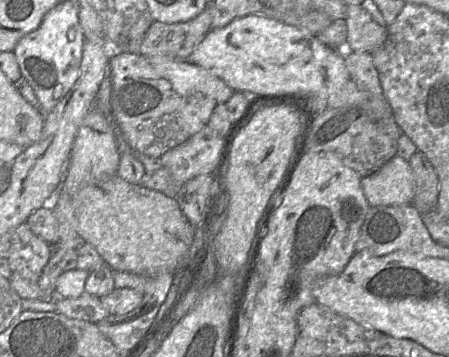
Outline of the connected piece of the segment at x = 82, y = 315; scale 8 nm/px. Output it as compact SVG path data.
M86 292L78 298L54 297L56 312L64 314L68 318L86 320L96 324L109 315L101 303L100 297Z

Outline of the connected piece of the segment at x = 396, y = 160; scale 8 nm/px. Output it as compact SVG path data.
M395 155L378 171L362 177L361 186L370 207L412 204L415 177L409 162Z

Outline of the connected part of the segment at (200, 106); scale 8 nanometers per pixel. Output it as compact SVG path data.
M122 52L109 60L111 112L134 152L158 158L208 125L213 109L235 92L221 78L188 60L149 58Z

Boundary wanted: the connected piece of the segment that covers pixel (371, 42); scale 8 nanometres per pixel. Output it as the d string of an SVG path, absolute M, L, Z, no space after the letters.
M346 4L346 47L355 53L373 53L387 38L387 28L377 24L360 5Z

